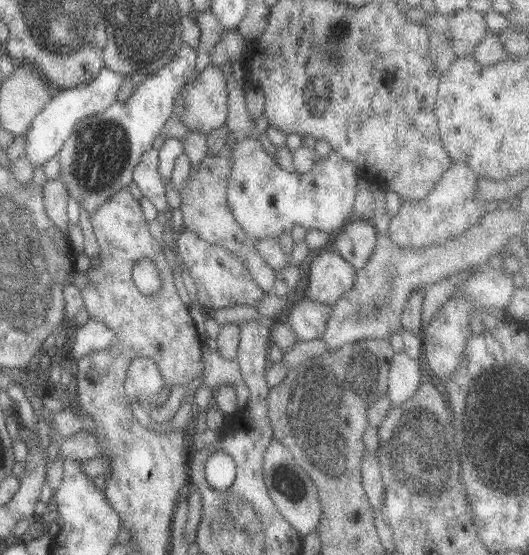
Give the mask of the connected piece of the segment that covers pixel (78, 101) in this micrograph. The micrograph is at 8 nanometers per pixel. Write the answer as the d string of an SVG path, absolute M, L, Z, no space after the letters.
M103 67L90 82L79 84L74 88L57 90L50 100L43 104L30 121L23 134L24 150L22 156L30 162L30 166L38 168L46 160L50 160L60 150L65 138L70 136L74 125L82 119L90 118L97 112L102 112L109 104L116 102L116 94L120 90L123 75L111 72Z

